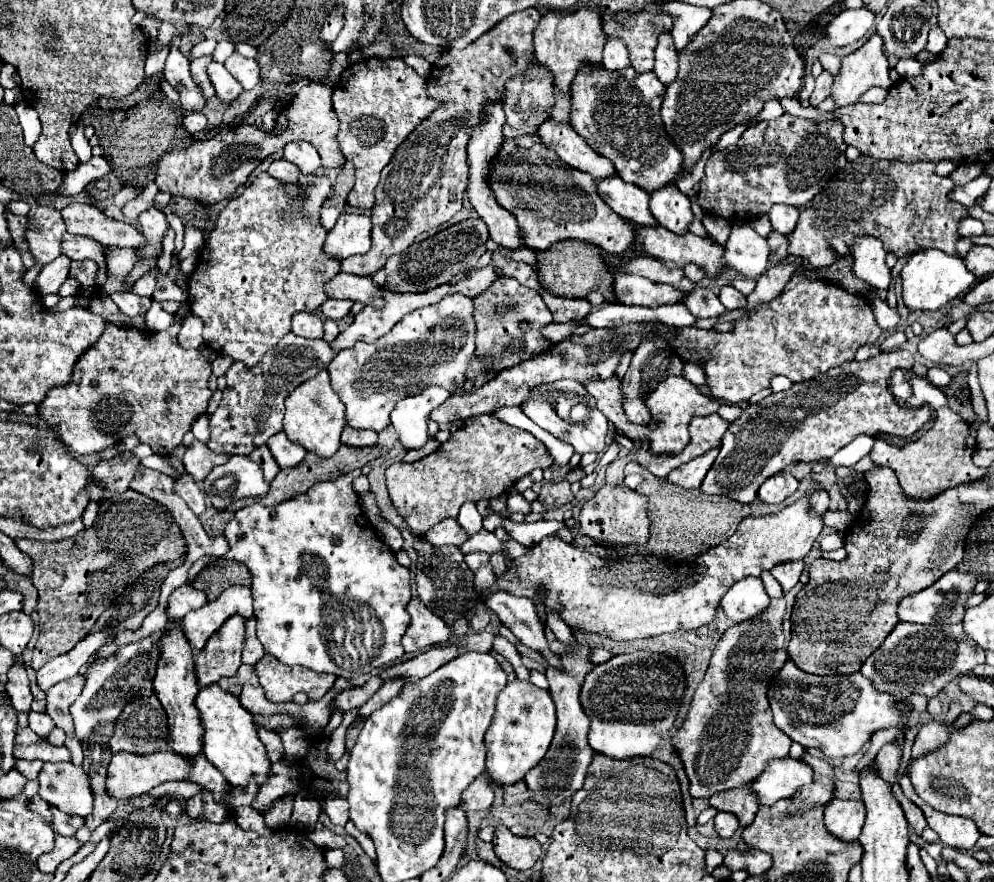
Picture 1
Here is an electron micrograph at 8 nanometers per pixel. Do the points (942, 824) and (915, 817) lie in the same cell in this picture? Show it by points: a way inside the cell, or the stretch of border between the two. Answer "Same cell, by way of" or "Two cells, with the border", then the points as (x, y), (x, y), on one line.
Two cells, with the border (899, 783), (901, 785), (902, 791), (905, 793), (905, 796), (907, 796), (909, 800), (912, 800), (923, 811), (928, 826)

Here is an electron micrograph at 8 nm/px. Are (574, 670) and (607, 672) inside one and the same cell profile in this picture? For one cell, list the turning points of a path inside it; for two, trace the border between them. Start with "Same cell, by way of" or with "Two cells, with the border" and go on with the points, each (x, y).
Two cells, with the border (594, 665), (593, 670), (584, 677), (579, 698), (583, 712), (586, 712), (590, 720), (587, 738), (591, 748), (595, 751)

